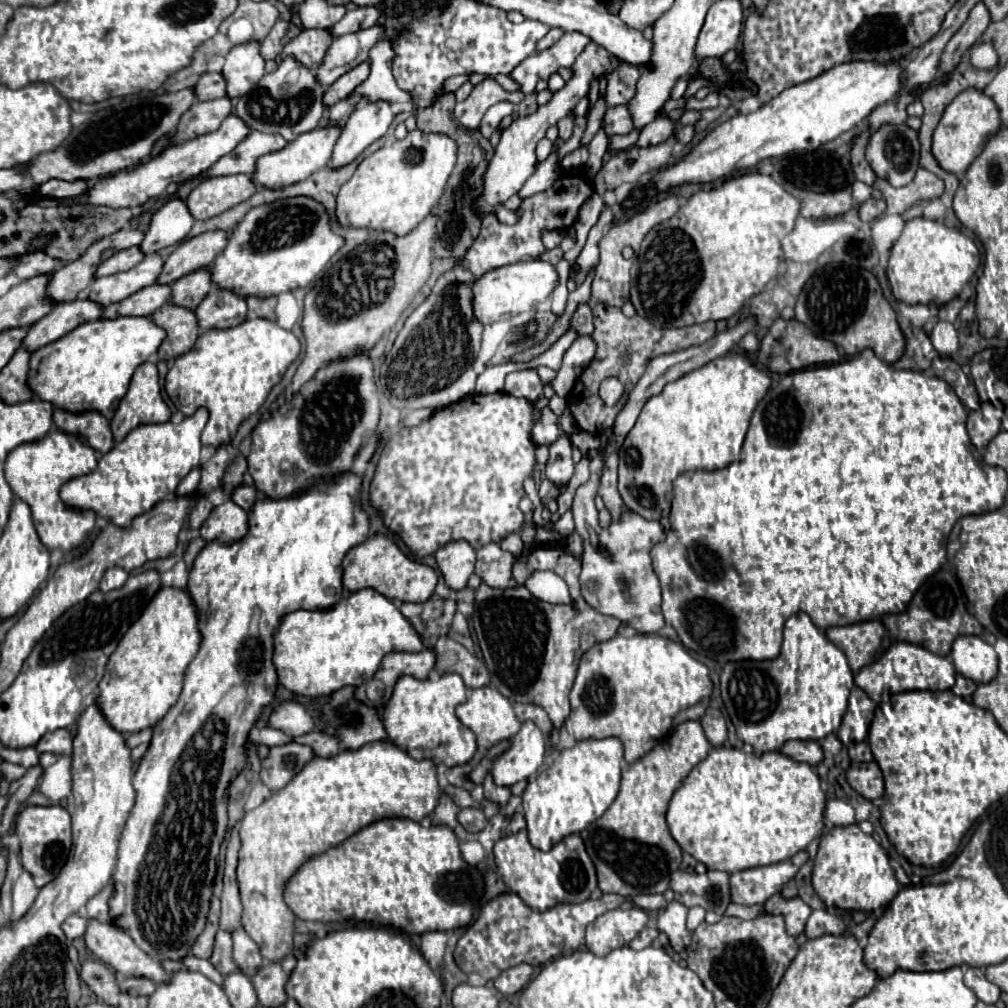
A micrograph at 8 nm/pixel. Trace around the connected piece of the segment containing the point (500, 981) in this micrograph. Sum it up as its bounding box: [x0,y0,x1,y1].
[494,964,534,996]

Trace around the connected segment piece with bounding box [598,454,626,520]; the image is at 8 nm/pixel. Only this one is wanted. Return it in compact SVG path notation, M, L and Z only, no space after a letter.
M612 454L606 458L598 494L602 496L608 512L612 514L612 520L620 520L622 514L626 512L626 506L618 492L618 454Z

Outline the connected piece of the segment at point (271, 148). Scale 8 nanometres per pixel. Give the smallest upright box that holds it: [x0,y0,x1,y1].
[206,130,286,176]

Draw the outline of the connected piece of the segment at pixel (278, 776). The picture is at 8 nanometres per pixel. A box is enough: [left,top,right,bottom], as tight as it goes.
[260,742,314,790]

